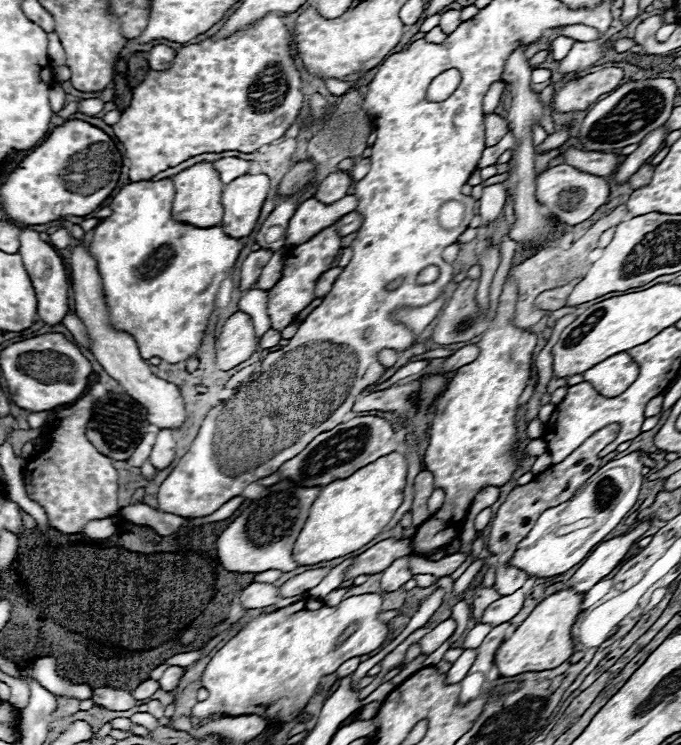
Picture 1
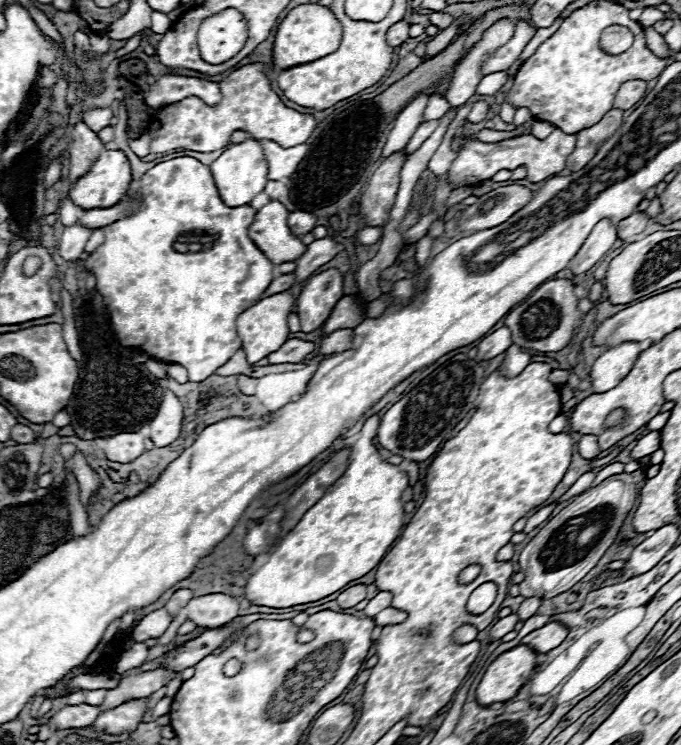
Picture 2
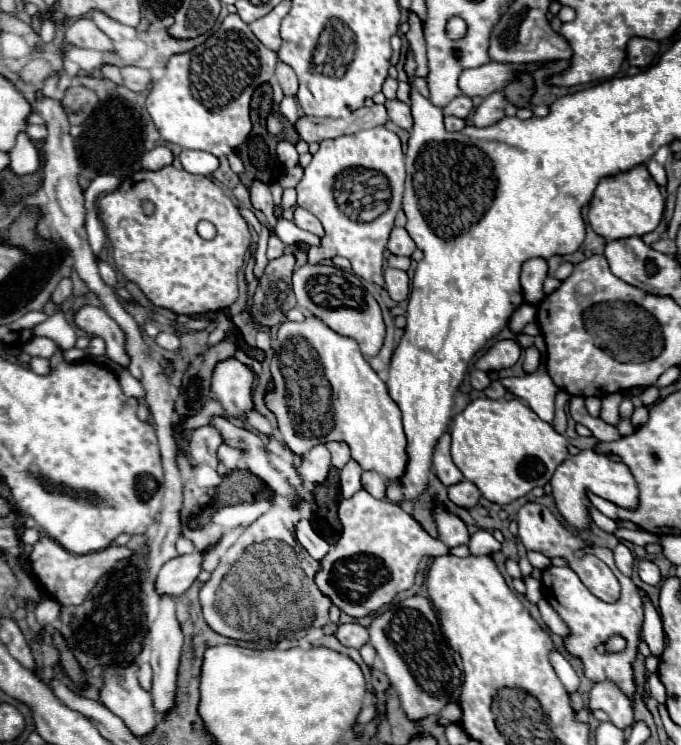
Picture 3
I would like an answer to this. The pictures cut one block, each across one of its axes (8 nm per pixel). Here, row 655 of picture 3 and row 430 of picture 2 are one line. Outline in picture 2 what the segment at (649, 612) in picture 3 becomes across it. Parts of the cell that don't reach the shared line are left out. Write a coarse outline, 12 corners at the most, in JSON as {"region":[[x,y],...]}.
{"region":[[660,430],[638,440],[632,458],[638,460],[660,448]]}

